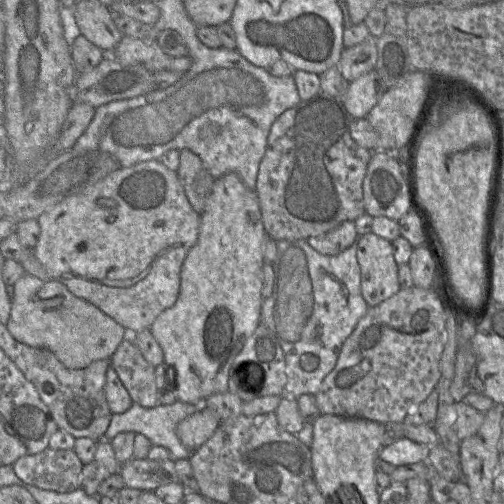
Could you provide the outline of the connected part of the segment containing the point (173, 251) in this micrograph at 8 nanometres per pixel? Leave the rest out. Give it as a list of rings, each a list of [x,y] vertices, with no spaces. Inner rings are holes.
[[[159,160],[120,167],[82,192],[65,198],[37,220],[40,237],[33,253],[50,278],[97,307],[129,334],[149,329],[163,311],[175,304],[181,267],[198,240],[200,226],[200,215],[189,203],[177,173]]]

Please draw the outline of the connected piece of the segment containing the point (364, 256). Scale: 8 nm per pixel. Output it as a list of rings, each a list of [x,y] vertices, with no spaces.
[[[370,232],[362,235],[357,247],[357,261],[361,275],[361,293],[369,307],[374,307],[400,290],[398,269],[392,242]]]

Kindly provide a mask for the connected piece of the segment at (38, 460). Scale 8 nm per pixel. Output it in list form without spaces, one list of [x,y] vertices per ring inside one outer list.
[[[47,447],[37,454],[18,458],[13,471],[23,482],[43,490],[73,492],[81,486],[84,464],[73,449]]]

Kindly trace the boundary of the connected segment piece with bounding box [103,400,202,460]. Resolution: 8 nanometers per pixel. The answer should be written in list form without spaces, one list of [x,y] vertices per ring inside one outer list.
[[[176,400],[169,405],[158,404],[155,407],[146,408],[132,403],[132,406],[124,413],[113,414],[110,424],[104,434],[103,440],[112,440],[118,433],[133,432],[146,436],[152,445],[166,448],[172,460],[188,459],[189,452],[180,442],[176,435],[177,424],[200,409],[202,405],[193,405]]]

